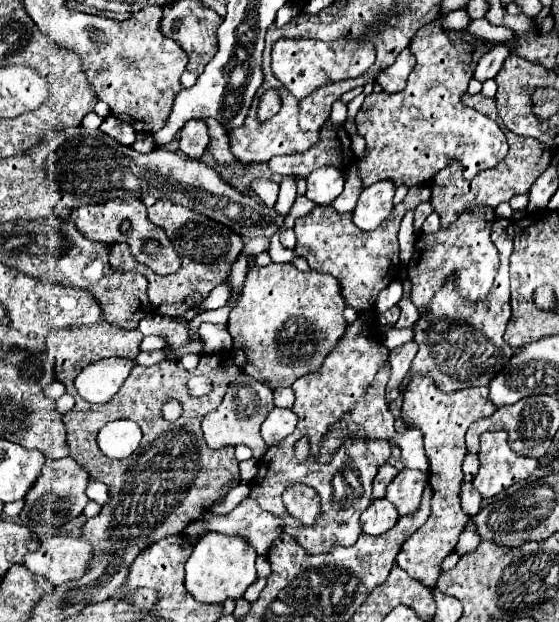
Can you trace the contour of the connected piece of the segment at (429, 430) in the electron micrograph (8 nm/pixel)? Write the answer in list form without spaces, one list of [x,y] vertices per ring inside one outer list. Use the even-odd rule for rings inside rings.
[[[414,377],[408,385],[408,393],[402,405],[402,419],[408,427],[420,427],[424,433],[424,449],[430,461],[428,483],[434,491],[432,515],[428,521],[406,539],[402,551],[396,557],[396,565],[410,573],[416,581],[428,589],[436,587],[436,577],[440,575],[440,561],[450,555],[458,543],[458,535],[468,525],[468,515],[460,507],[460,485],[462,485],[462,461],[466,457],[464,435],[470,423],[490,417],[496,407],[488,401],[488,387],[460,389],[456,393],[440,393],[428,377]]]

